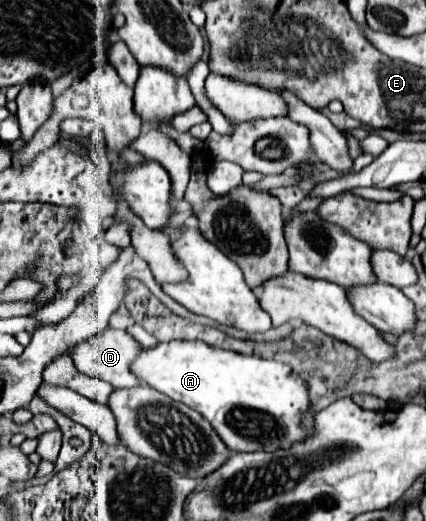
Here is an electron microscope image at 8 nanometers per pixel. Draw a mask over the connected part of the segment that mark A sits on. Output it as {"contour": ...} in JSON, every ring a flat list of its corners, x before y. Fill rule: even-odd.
{"contour":[[173,340,155,346,153,350,143,350,133,364,133,372,151,388,167,394,169,398,183,402,197,410,211,426,221,434,221,440,229,446,231,452,275,452,289,450,295,442,307,440,313,436,313,418,315,410,311,408,309,384,287,364,277,360,259,358,253,354,239,354,233,350,213,348,201,340,185,342]]}

